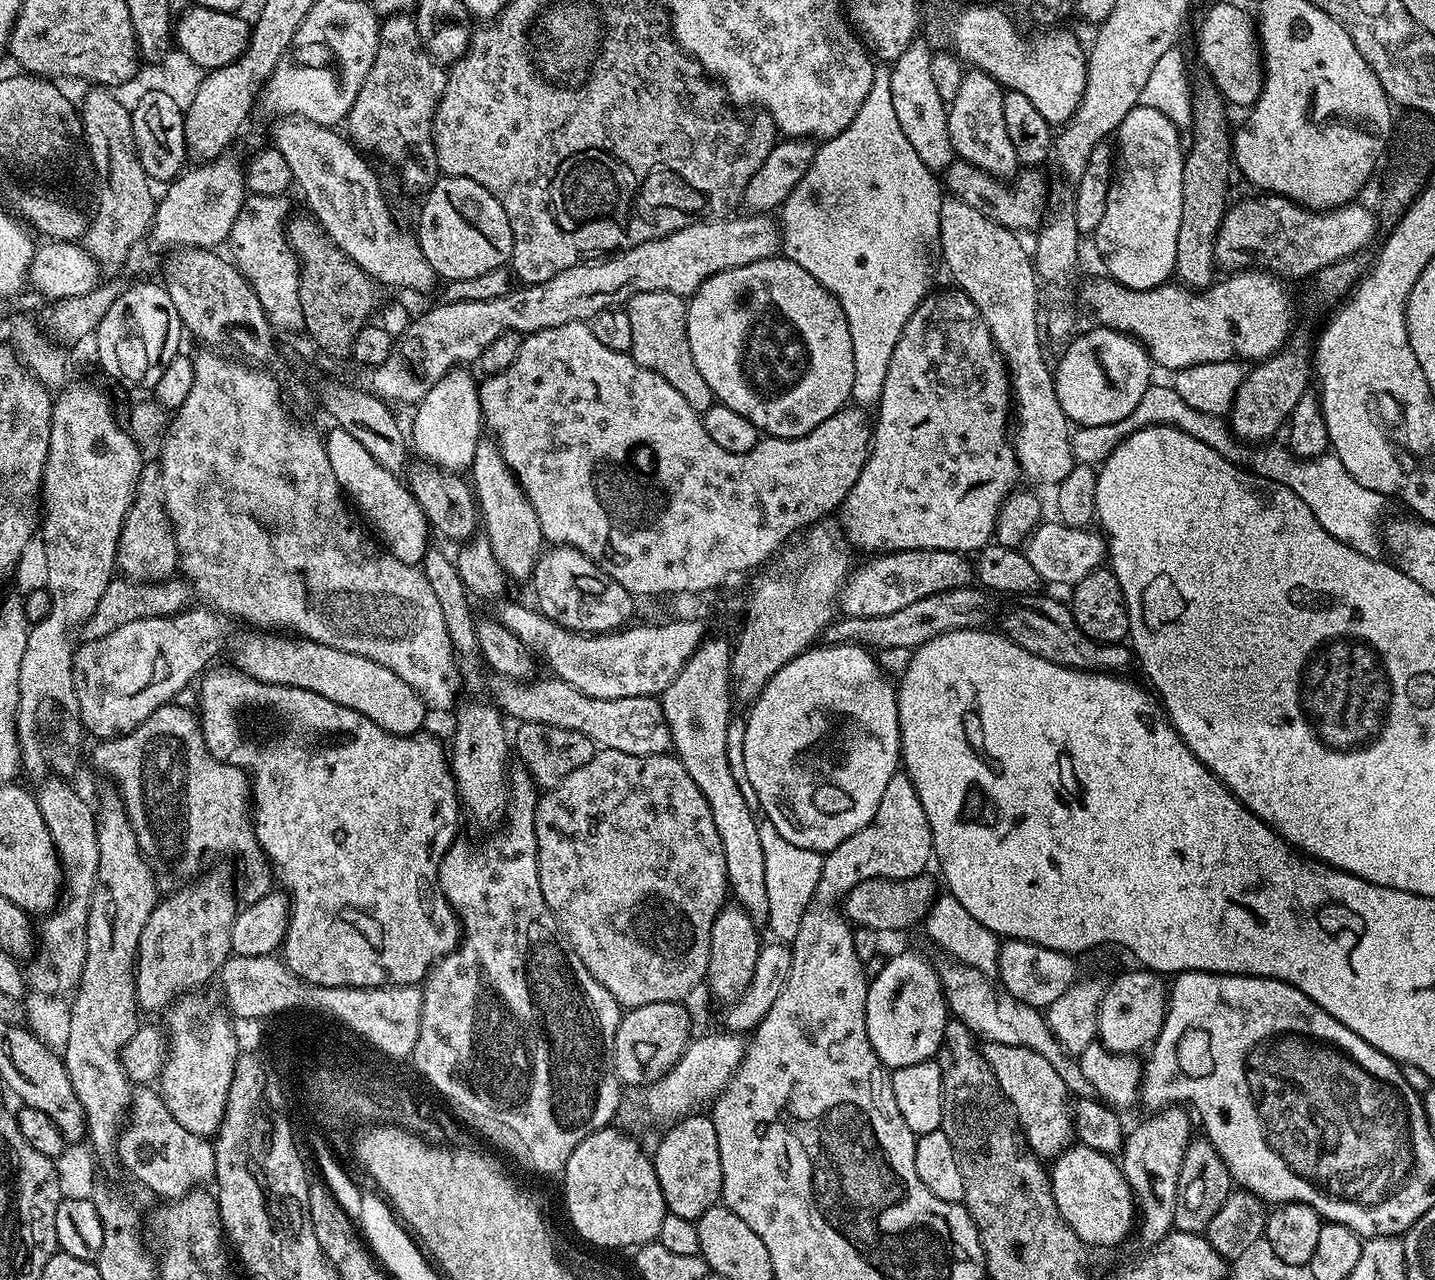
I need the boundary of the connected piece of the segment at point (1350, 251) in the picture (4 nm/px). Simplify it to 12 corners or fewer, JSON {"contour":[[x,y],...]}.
{"contour":[[1285,196],[1224,214],[1217,265],[1315,277],[1363,253],[1377,213]]}

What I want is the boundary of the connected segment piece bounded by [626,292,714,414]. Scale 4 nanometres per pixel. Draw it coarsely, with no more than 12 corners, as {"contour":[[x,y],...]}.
{"contour":[[685,297],[628,300],[638,366],[662,374],[695,412],[714,402],[690,354]]}

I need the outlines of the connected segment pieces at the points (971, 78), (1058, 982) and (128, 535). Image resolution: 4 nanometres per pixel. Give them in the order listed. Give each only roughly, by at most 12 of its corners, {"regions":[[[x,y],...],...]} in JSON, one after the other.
{"regions":[[[965,71],[950,102],[955,155],[997,178],[1017,175],[1005,89]],[[1005,939],[1003,991],[1047,1010],[1077,982],[1067,952]],[[141,470],[116,566],[133,580],[177,575],[160,472]]]}

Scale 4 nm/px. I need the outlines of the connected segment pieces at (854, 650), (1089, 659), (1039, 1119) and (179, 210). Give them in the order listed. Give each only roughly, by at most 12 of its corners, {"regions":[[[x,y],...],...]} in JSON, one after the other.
{"regions":[[[813,646],[744,720],[747,787],[827,854],[901,767],[897,685]],[[1036,594],[1004,616],[1018,646],[1058,666],[1123,673],[1127,643],[1100,644],[1072,609]],[[985,1043],[1027,1151],[1074,1140],[1070,1093],[1042,1054]],[[225,154],[167,185],[172,246],[227,241],[246,172]]]}

